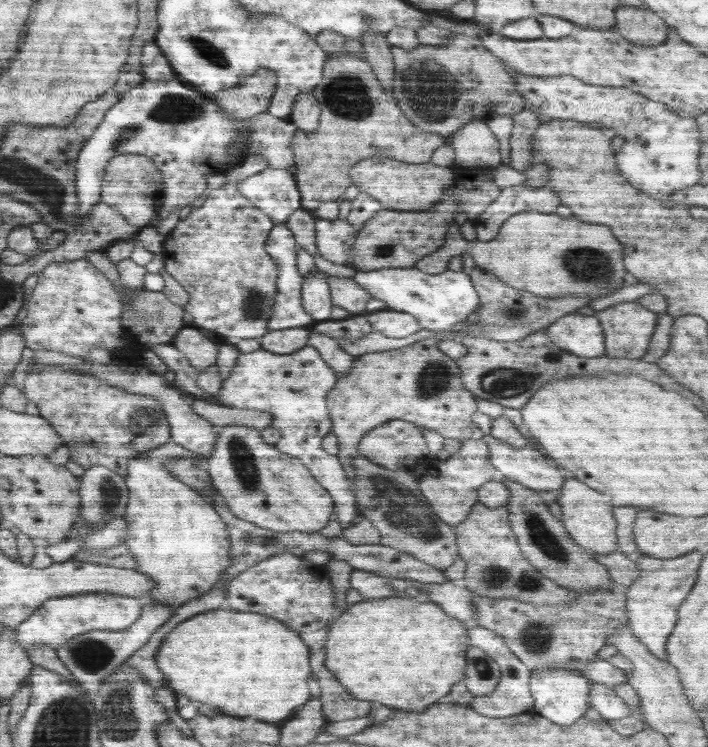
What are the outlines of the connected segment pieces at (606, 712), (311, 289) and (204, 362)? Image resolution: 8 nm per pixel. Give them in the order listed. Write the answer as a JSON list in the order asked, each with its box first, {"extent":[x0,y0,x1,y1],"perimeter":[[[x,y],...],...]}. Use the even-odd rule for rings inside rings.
[{"extent":[589,683,632,720],"perimeter":[[[592,683],[589,688],[589,706],[598,710],[604,720],[626,718],[632,714],[612,687],[600,683]]]},{"extent":[302,271,332,322],"perimeter":[[[324,271],[310,273],[303,278],[302,306],[314,322],[324,320],[332,308],[329,279]]]},{"extent":[170,326,219,371],"perimeter":[[[184,326],[170,343],[200,371],[217,362],[219,344],[200,333],[197,326]]]}]

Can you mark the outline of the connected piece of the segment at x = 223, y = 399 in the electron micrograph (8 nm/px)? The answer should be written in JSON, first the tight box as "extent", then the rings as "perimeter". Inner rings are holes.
{"extent":[215,344,358,530],"perimeter":[[[310,344],[293,353],[275,353],[260,348],[239,353],[230,376],[221,384],[215,400],[232,408],[270,412],[270,427],[281,432],[275,447],[281,454],[300,459],[316,482],[330,493],[335,504],[334,514],[344,530],[352,525],[358,512],[355,494],[340,459],[322,448],[322,439],[332,428],[326,397],[330,389],[334,388],[335,381],[335,372]]]}

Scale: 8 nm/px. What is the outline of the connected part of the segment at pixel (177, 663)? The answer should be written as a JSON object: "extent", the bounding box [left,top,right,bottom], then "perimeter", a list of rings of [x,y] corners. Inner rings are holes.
{"extent":[156,608,311,723],"perimeter":[[[221,608],[180,622],[163,640],[156,652],[156,666],[165,674],[164,686],[176,694],[187,696],[191,701],[215,707],[224,715],[253,717],[264,723],[276,723],[294,714],[298,707],[311,699],[308,689],[310,648],[302,644],[298,633],[268,616]]]}

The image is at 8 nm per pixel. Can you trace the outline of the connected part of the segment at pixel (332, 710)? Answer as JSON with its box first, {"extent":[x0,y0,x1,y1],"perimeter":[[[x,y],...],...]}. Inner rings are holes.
{"extent":[318,666,374,722],"perimeter":[[[324,666],[318,670],[320,682],[321,711],[329,722],[339,722],[349,719],[366,717],[374,705],[370,700],[358,700],[339,683],[334,680],[334,674],[328,672]]]}

